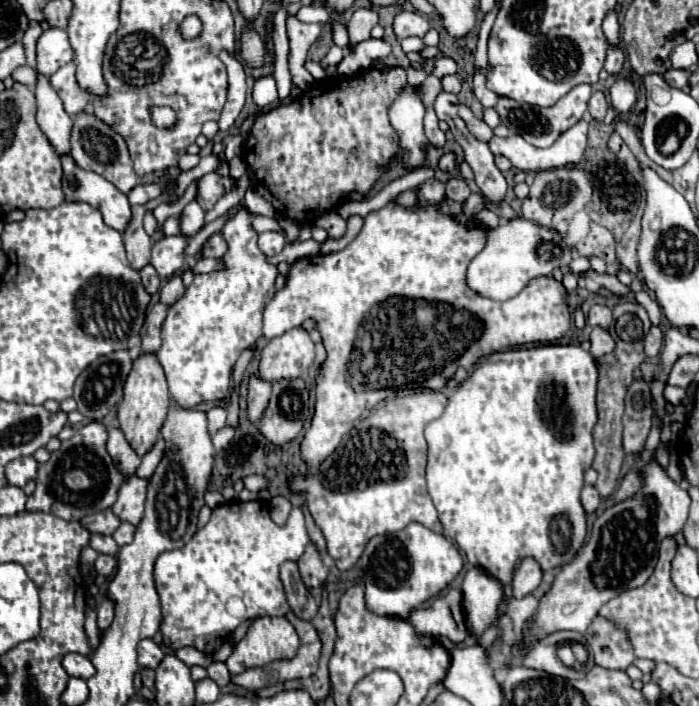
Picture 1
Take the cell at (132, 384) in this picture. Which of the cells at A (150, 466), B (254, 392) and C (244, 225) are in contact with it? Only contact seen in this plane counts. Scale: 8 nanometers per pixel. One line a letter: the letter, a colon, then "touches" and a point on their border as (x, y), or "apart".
A: touches (151, 448)
B: apart
C: touches (165, 378)

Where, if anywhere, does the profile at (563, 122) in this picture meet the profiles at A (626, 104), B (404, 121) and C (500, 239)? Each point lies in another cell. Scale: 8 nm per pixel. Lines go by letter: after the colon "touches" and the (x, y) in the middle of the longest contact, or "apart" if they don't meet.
A: apart
B: apart
C: apart

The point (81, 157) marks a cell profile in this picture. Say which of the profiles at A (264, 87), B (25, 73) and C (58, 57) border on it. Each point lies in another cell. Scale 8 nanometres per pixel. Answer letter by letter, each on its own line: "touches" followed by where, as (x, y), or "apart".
A: apart
B: apart
C: apart

